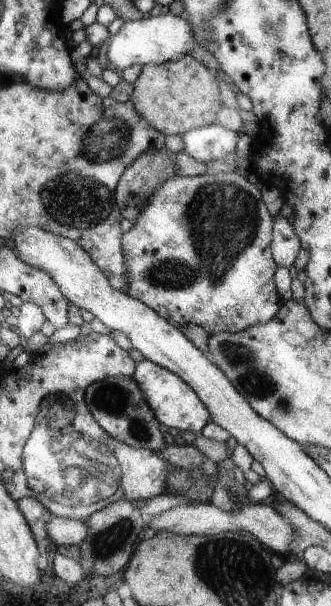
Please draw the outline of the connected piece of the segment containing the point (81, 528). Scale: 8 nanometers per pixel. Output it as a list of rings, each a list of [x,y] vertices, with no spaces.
[[[52,516],[47,523],[47,541],[52,540],[56,545],[81,544],[91,534],[90,526],[86,520],[61,518]]]

